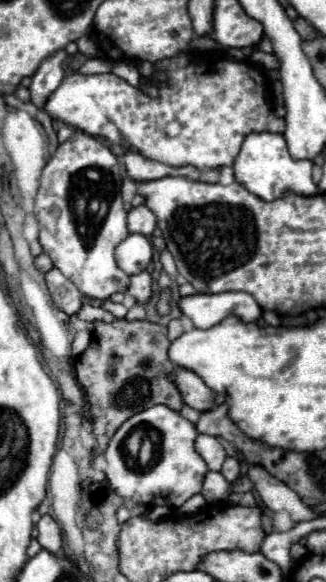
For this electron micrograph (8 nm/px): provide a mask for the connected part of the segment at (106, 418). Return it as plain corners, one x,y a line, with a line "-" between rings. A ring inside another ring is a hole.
112,320
112,322
92,322
92,342
76,360
76,376
82,384
90,412
94,416
94,454
106,450
106,444
114,436
114,432
134,414
164,404
176,412
184,406
180,390
176,388
172,374
176,372
176,364
168,358
170,340
166,338
166,326
150,324
146,320
-
114,384
114,398
112,398

